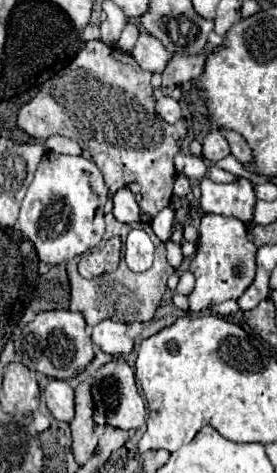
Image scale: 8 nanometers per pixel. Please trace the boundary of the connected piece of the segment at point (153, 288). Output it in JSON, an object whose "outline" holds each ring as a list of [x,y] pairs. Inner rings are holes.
{"outline":[[[147,230],[147,234],[151,236],[153,244],[155,244],[155,262],[147,272],[131,272],[125,262],[119,262],[119,268],[111,274],[101,274],[97,278],[85,280],[81,278],[81,274],[77,272],[77,262],[79,260],[69,260],[67,262],[67,274],[69,274],[69,284],[71,284],[71,310],[77,310],[85,316],[89,326],[99,324],[105,318],[117,320],[117,322],[149,322],[155,316],[155,310],[161,304],[161,298],[167,290],[167,278],[175,272],[167,258],[165,258],[165,244],[155,236],[153,230]]]}

